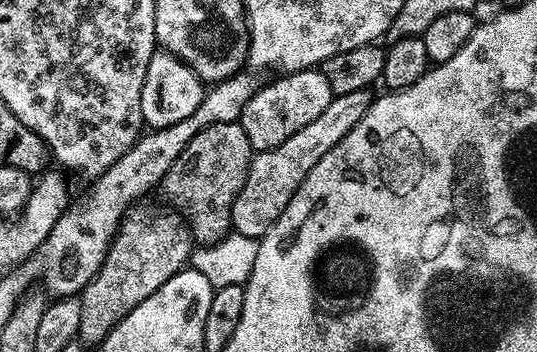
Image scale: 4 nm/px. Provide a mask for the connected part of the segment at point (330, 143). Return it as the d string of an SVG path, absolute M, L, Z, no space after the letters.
M369 90L350 91L350 95L333 96L330 107L318 115L311 123L306 123L302 131L294 131L290 139L283 141L273 149L261 149L253 156L246 183L242 183L242 191L234 199L232 208L232 229L247 237L261 238L268 228L282 215L286 203L298 191L302 179L310 175L310 167L336 146L345 135L362 119L362 115L370 108L374 100Z

